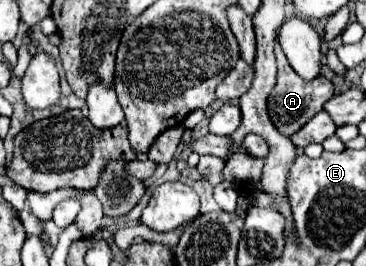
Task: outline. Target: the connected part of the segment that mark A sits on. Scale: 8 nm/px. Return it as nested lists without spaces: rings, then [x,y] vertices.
[[[278,37],[275,38],[274,53],[277,62],[277,85],[275,89],[271,91],[269,99],[267,99],[267,107],[269,107],[269,117],[273,121],[273,125],[277,127],[279,133],[283,133],[285,137],[291,137],[293,133],[297,133],[303,123],[307,123],[313,115],[317,115],[323,105],[333,97],[335,89],[333,89],[333,83],[325,77],[319,77],[319,79],[313,79],[313,81],[303,81],[299,79],[299,75],[291,69],[285,53],[279,45]]]

